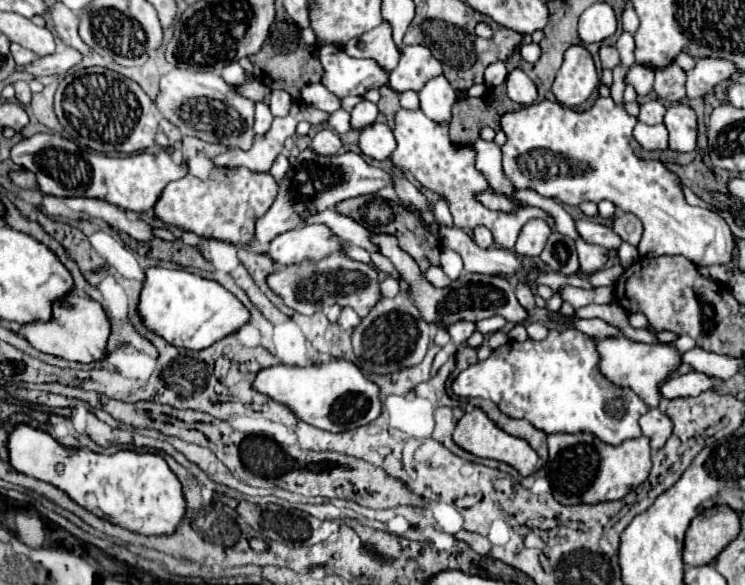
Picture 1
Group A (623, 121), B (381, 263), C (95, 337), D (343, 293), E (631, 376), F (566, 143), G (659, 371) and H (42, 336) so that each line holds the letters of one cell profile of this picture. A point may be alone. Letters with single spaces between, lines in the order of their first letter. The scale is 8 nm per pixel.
A F
B
C H
D
E G

